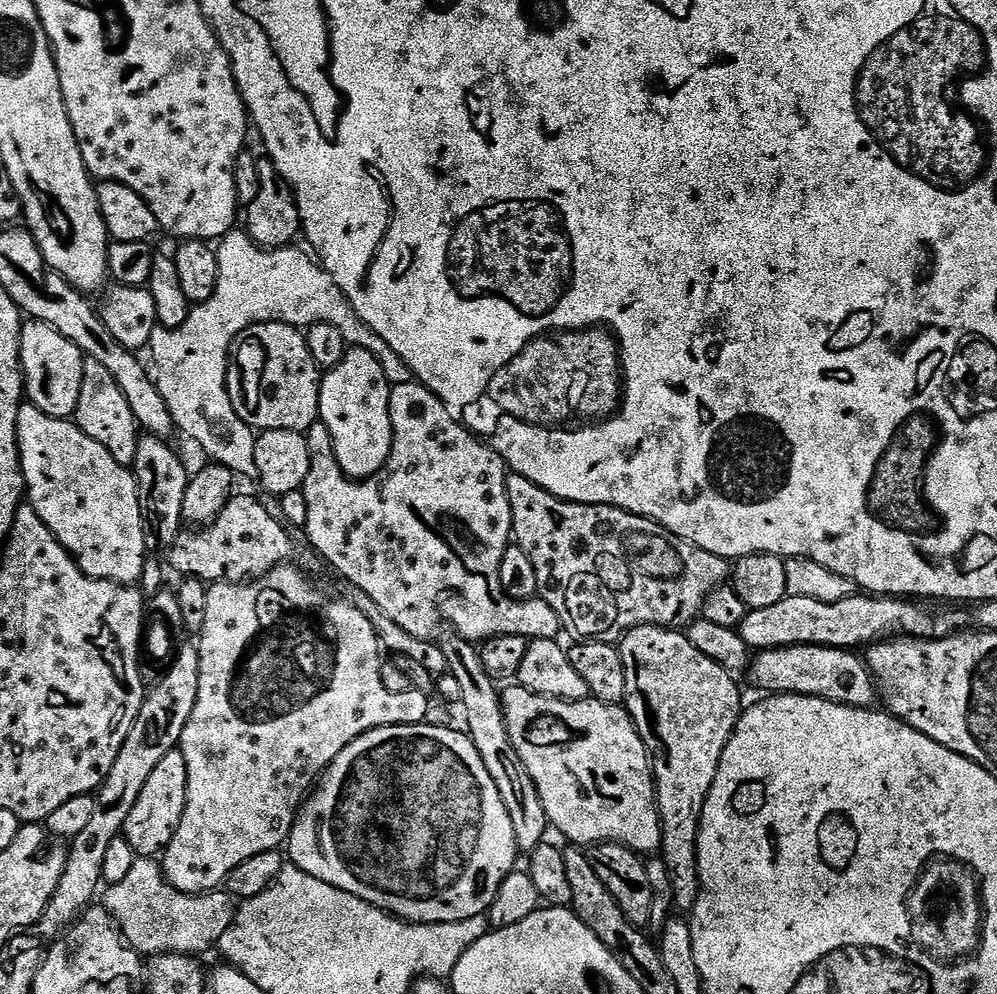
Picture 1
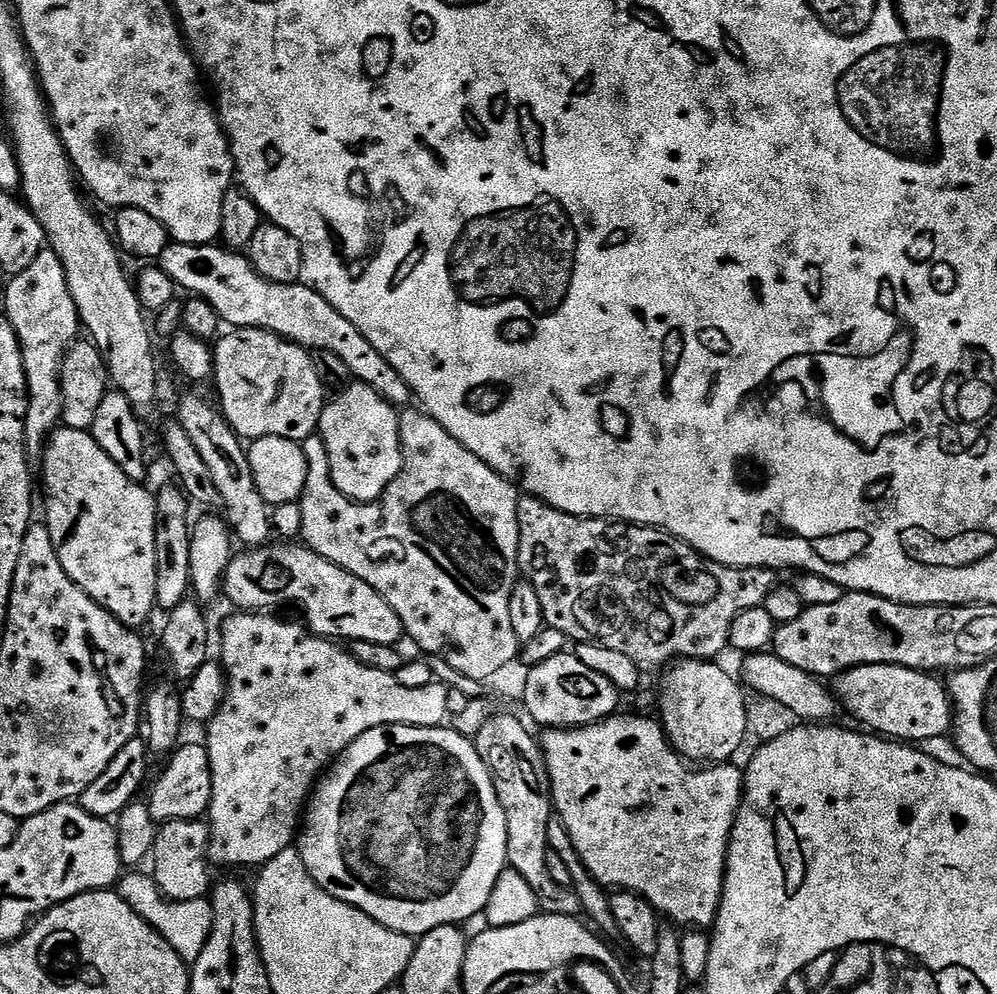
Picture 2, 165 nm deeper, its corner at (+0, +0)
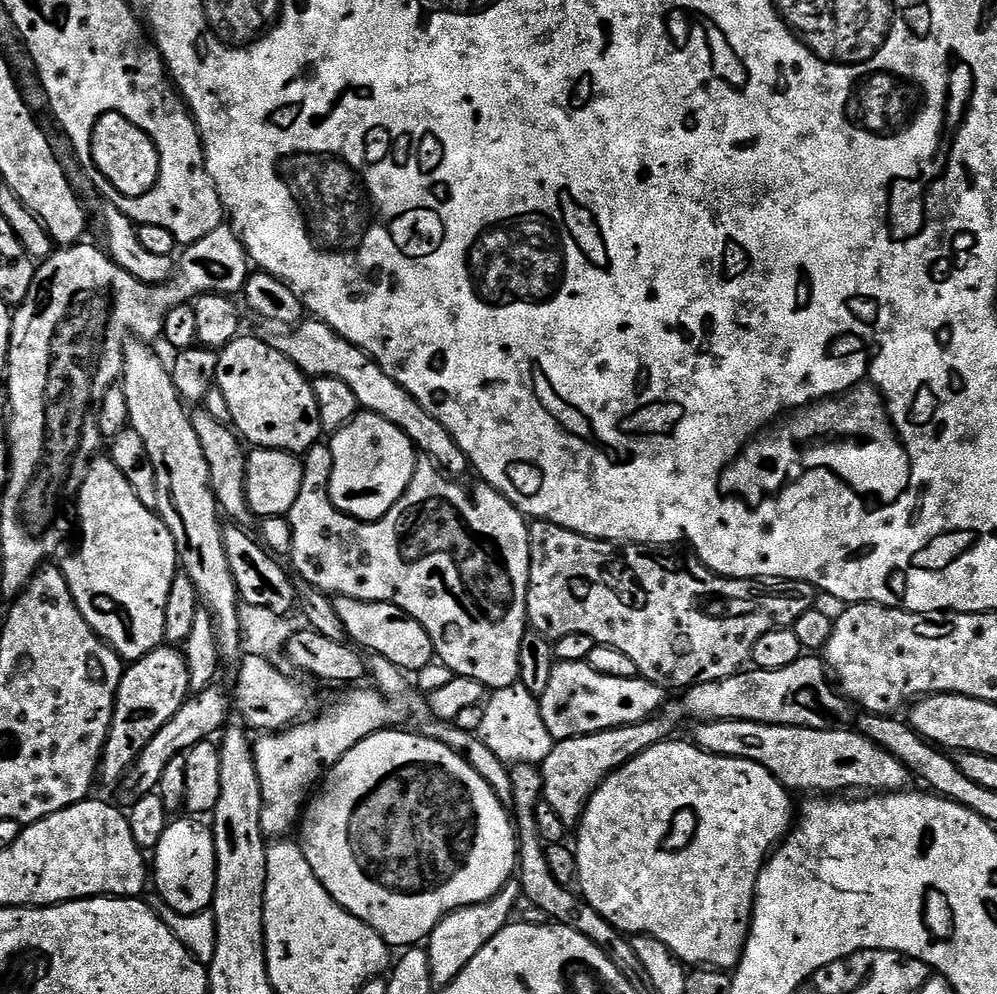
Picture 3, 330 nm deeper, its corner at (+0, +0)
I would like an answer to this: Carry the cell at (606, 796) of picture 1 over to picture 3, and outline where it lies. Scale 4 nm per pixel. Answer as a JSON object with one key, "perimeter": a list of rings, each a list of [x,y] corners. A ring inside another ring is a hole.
{"perimeter":[[[676,739],[661,740],[648,750],[642,750],[597,785],[575,829],[575,883],[580,884],[578,892],[582,899],[619,932],[658,938],[658,942],[664,943],[685,966],[732,970],[739,964],[740,956],[744,953],[744,943],[748,941],[748,928],[752,925],[752,905],[756,898],[756,879],[766,859],[766,853],[773,846],[779,845],[789,831],[794,820],[794,804],[792,808],[792,800],[788,797],[791,796],[789,789],[775,780],[770,770],[760,764],[749,760],[736,760],[732,756],[716,756],[712,752],[705,752],[703,748],[697,748],[695,743],[683,744]]]}

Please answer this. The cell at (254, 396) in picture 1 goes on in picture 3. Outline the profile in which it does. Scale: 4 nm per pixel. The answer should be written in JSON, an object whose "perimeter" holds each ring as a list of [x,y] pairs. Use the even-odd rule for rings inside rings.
{"perimeter":[[[241,334],[219,349],[215,387],[226,398],[226,406],[230,406],[231,427],[249,445],[303,454],[321,439],[312,380],[267,339]]]}

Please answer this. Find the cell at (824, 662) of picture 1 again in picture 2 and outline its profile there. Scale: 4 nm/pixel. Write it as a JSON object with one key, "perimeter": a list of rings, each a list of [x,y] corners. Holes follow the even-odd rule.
{"perimeter":[[[867,664],[841,672],[831,681],[830,688],[837,705],[844,708],[869,733],[901,742],[920,742],[916,740],[936,740],[953,731],[954,709],[952,697],[948,695],[945,681],[935,680],[935,675],[921,672],[919,668],[907,668],[897,664]]]}

